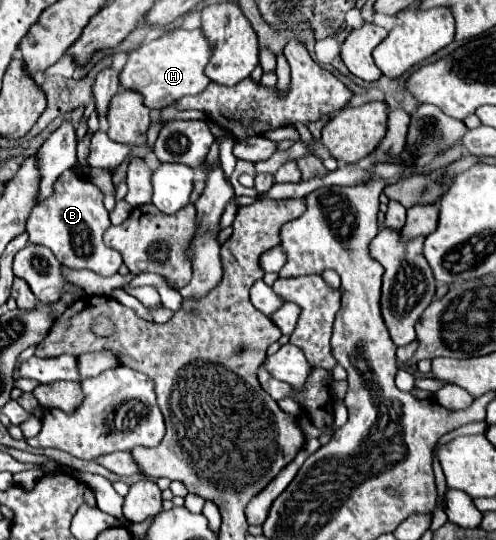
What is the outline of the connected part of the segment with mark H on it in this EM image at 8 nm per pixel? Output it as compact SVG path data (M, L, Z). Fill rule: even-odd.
M175 29L169 35L141 45L137 51L129 53L129 59L119 75L119 85L123 89L131 89L143 95L143 103L149 109L165 109L173 103L177 103L185 95L197 95L201 93L211 81L203 73L207 61L209 61L211 49L207 45L207 39L203 37L201 29L185 31Z

